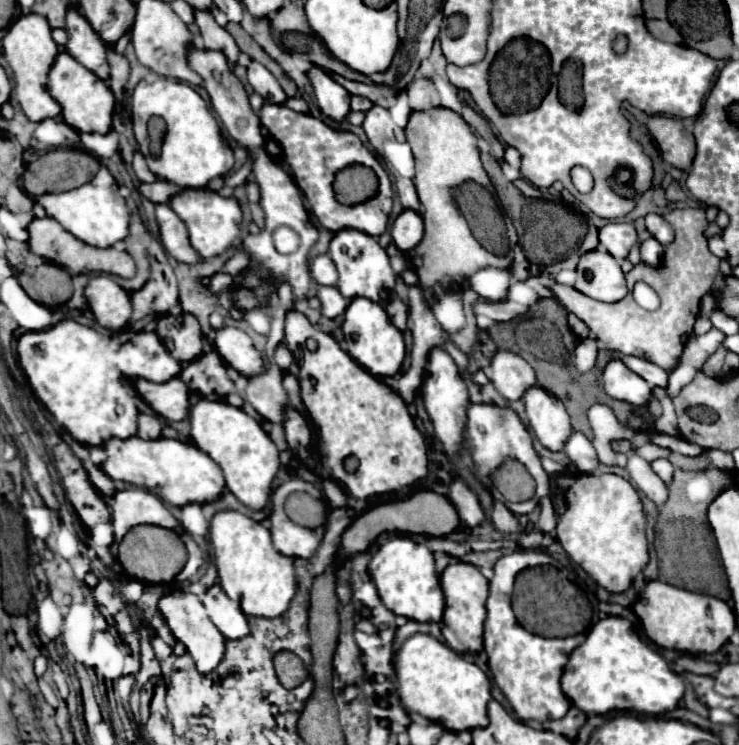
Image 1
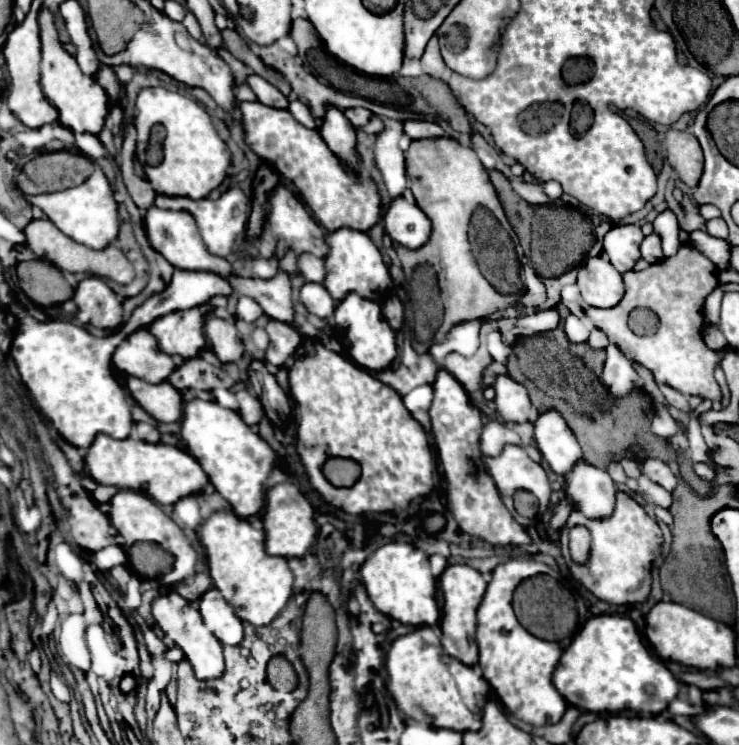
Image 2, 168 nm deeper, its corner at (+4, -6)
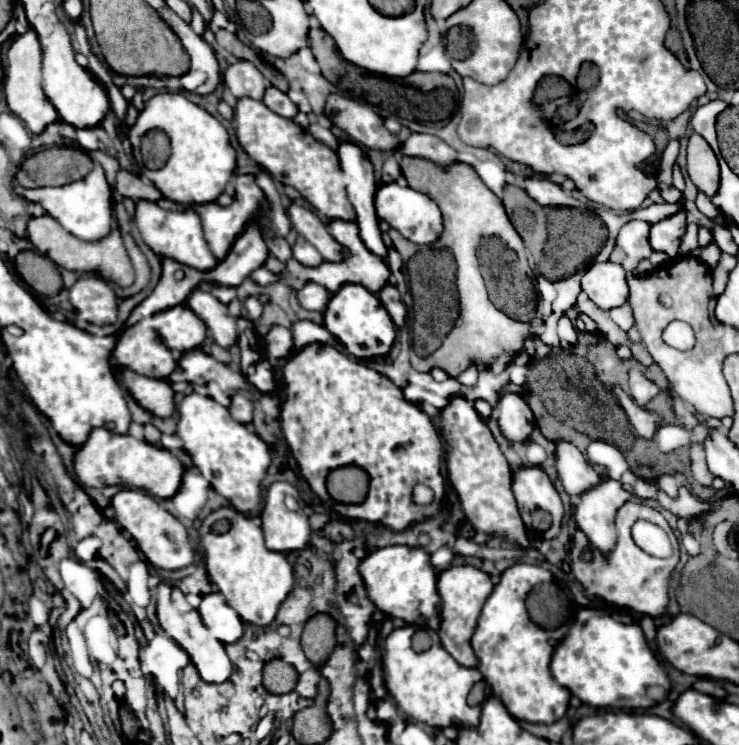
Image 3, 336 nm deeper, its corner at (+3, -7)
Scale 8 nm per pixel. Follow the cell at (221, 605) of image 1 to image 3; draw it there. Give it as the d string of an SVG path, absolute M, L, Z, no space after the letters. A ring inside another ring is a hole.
M212 592L202 596L202 604L198 606L198 612L208 626L208 630L224 644L238 642L244 634L244 622L240 616L226 604L224 596L220 592Z

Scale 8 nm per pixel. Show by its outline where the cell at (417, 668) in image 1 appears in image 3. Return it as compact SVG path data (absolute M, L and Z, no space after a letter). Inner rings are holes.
M414 626L396 628L388 640L382 656L384 662L384 680L386 688L396 700L398 708L408 714L412 720L436 726L436 728L476 728L480 722L480 706L470 706L466 702L472 686L482 680L476 668L466 668L458 664L436 640L430 650L416 654L410 646L410 638L414 634Z

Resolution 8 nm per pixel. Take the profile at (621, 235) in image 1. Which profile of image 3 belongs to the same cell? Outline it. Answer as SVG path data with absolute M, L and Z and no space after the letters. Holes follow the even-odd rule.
M630 220L620 228L616 236L616 248L624 254L622 268L626 272L632 272L644 258L652 254L652 248L648 244L648 232L650 224L640 220Z

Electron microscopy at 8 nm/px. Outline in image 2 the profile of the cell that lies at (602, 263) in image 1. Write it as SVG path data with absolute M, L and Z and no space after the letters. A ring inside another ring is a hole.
M589 257L579 267L577 285L591 307L615 307L625 293L621 273L605 257Z

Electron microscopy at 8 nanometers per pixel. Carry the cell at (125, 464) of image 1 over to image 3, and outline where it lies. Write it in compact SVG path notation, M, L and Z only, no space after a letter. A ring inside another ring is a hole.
M94 428L90 438L80 446L74 458L74 472L82 486L86 488L104 488L104 486L134 486L146 490L156 498L172 498L184 476L184 464L166 448L148 444L146 440L136 440L130 434L114 434L106 428Z

